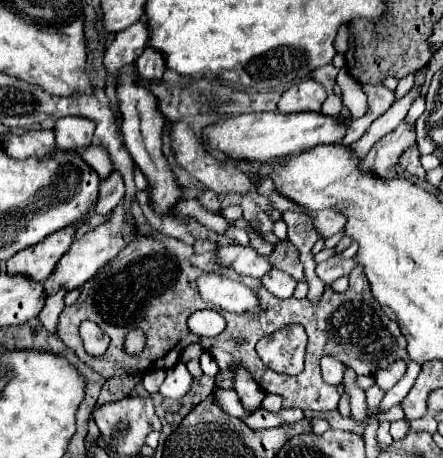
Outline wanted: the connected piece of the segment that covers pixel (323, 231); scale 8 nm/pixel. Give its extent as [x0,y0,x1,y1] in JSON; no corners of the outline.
[314,211,344,239]

